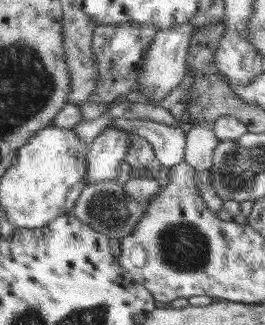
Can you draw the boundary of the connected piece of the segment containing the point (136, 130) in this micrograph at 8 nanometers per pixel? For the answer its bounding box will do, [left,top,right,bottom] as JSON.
[110,117,189,168]

